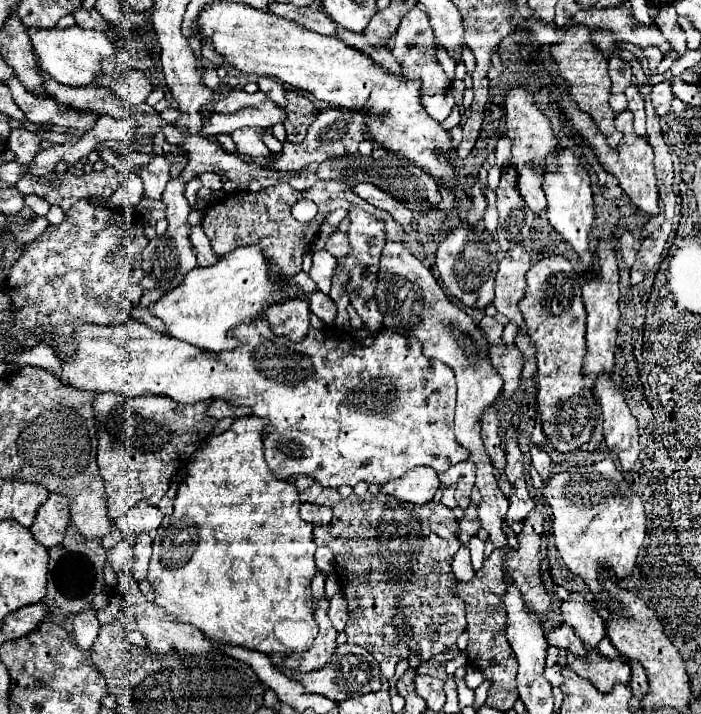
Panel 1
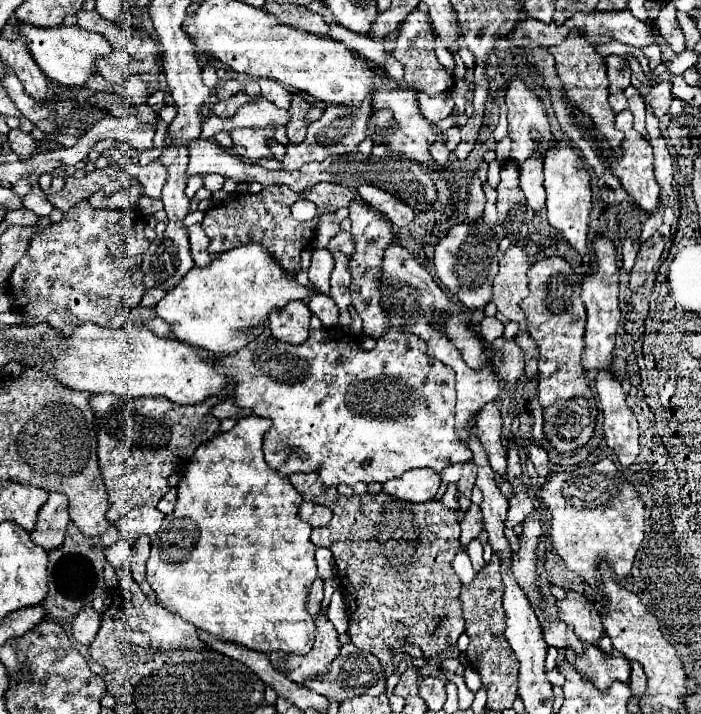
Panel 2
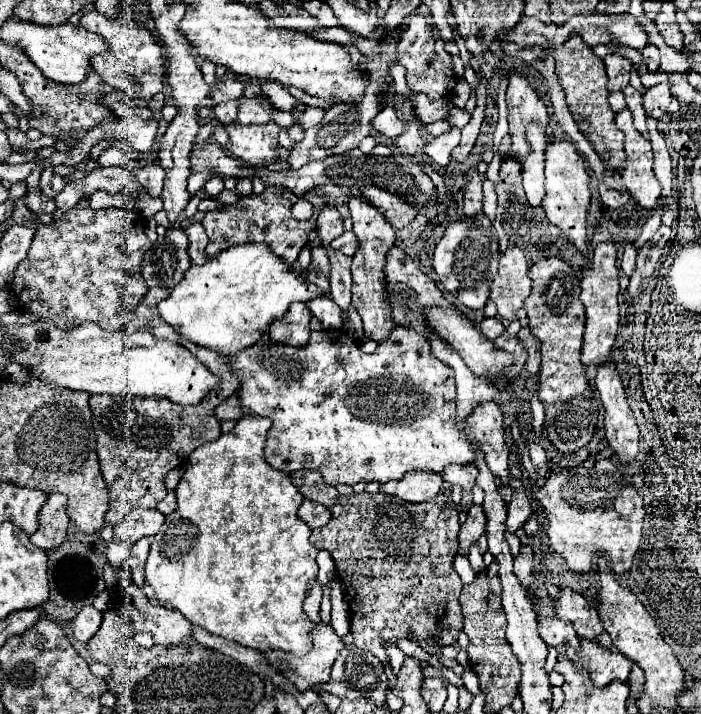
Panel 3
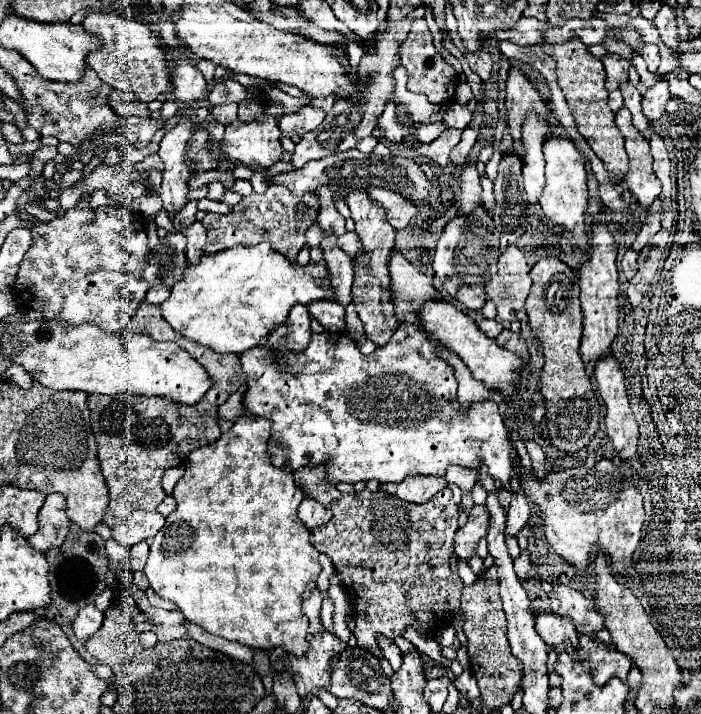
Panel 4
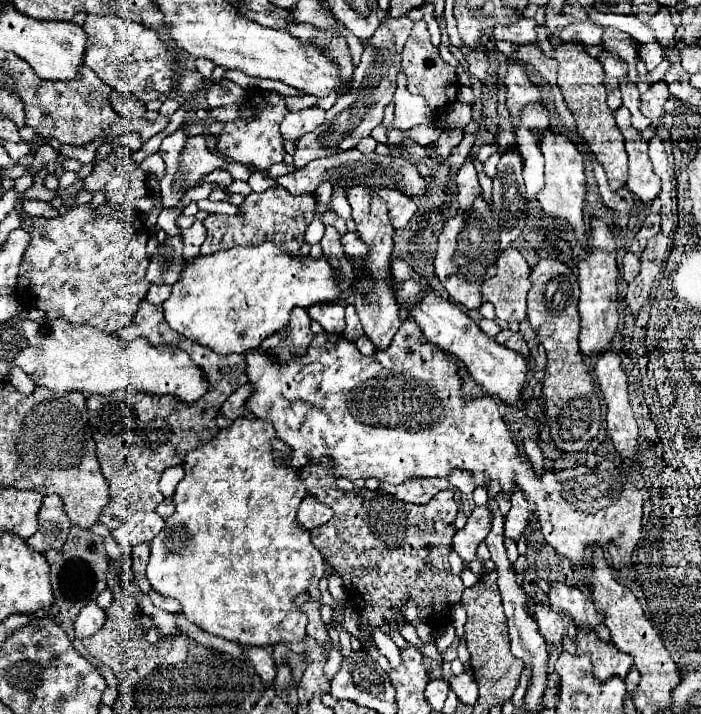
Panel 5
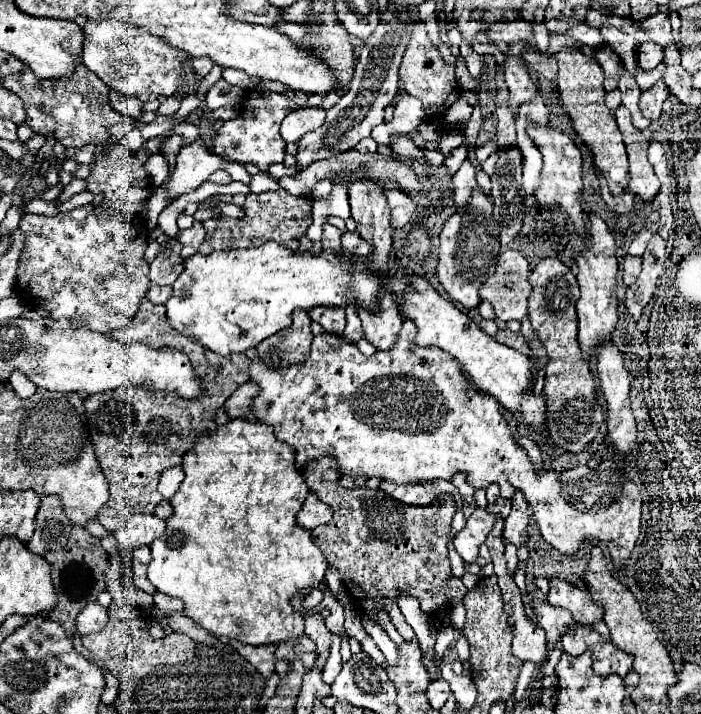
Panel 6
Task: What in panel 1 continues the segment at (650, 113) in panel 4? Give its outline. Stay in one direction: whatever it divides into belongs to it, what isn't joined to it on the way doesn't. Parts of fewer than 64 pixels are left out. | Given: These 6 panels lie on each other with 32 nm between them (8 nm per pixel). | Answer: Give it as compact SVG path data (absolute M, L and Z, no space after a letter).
M660 82L652 88L650 92L650 100L654 104L654 110L658 116L664 116L670 110L670 102L672 102L674 94L672 94L672 86L670 82Z

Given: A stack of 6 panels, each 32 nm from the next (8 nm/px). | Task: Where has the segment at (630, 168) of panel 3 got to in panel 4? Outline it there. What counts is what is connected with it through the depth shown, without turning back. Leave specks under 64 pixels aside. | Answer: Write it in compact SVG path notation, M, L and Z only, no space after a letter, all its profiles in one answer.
M628 108L616 112L616 124L626 140L626 152L630 158L630 170L624 178L628 190L638 198L642 206L652 206L652 202L660 196L660 180L652 170L652 156L648 140L632 126Z

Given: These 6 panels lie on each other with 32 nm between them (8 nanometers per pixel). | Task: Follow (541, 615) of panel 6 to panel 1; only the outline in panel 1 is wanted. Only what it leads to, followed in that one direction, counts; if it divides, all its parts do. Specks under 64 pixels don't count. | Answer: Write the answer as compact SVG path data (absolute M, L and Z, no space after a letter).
M560 624L560 626L552 628L552 630L546 634L546 640L548 640L550 646L562 648L562 650L570 650L570 652L576 654L578 658L584 658L584 654L588 652L588 648L580 642L580 638L574 634L572 626L568 626L568 624Z

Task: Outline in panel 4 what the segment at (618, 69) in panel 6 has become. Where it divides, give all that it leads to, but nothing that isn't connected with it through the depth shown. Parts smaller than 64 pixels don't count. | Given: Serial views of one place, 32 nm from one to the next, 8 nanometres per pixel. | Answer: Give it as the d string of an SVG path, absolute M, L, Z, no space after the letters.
M606 54L602 58L602 64L604 64L604 70L606 70L606 90L612 92L612 90L618 90L620 84L628 82L628 68L630 68L630 62L616 56L616 54Z

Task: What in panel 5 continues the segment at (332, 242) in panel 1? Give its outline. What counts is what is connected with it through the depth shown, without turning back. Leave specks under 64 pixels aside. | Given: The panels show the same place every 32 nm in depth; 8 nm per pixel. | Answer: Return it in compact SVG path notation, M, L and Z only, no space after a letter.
M356 232L344 234L340 242L342 242L342 248L344 248L344 254L354 258L354 260L360 260L368 254L368 246L362 242L362 238Z

